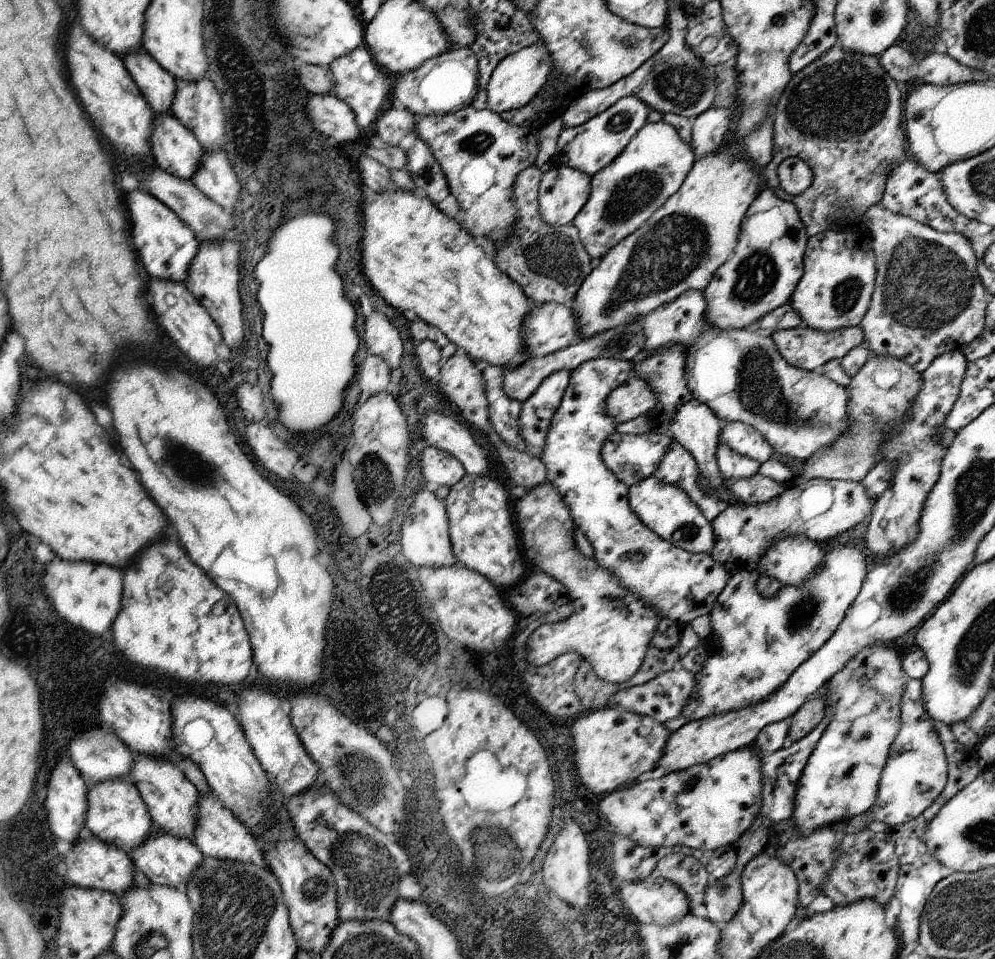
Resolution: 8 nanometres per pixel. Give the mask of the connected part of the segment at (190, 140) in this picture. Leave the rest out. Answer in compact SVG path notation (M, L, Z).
M171 112L155 114L149 144L151 162L155 162L157 168L163 168L165 172L183 180L191 180L205 152L195 134L187 126L183 126Z

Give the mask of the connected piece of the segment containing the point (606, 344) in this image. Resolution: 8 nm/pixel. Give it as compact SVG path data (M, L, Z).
M627 324L627 326L619 326L619 328L613 328L613 330L607 330L595 338L589 338L585 342L573 342L569 344L565 350L559 350L559 352L553 352L545 358L527 358L525 364L521 368L515 368L515 370L509 370L503 378L503 392L511 398L511 400L517 400L517 402L525 402L527 398L531 398L531 394L535 394L535 390L539 388L539 384L549 378L551 374L557 374L557 372L571 372L575 370L579 364L587 362L587 360L593 360L593 358L617 358L617 360L633 360L643 348L645 348L645 334L643 334L643 326L639 324Z

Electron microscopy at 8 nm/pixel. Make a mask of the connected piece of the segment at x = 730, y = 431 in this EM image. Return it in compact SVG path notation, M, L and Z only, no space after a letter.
M743 422L723 424L719 444L727 444L735 452L739 452L747 458L753 458L761 464L767 462L773 454L773 446L765 440L765 436L757 428L743 424Z

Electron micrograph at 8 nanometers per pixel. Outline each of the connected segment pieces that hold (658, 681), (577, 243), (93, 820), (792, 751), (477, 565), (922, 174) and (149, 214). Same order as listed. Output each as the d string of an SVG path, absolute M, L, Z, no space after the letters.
M667 670L659 676L655 676L653 680L641 684L641 686L633 686L629 690L617 690L611 698L611 706L617 706L621 710L627 710L627 712L633 712L633 714L641 714L641 716L649 716L657 722L665 722L665 720L671 720L671 718L677 718L681 716L681 708L689 702L689 698L693 696L695 692L695 676L687 670Z
M535 164L531 168L525 168L517 176L513 186L513 204L517 208L517 222L511 230L511 236L505 242L491 246L483 242L483 246L489 250L495 266L501 272L505 272L513 282L517 282L527 298L531 298L537 304L547 302L569 304L571 300L575 300L575 294L579 292L583 280L589 276L591 256L585 252L579 232L575 232L575 226L571 224L551 226L545 220L541 220L537 210L537 190L541 178L543 172Z
M127 778L97 782L87 790L87 814L83 826L87 826L95 838L101 838L107 844L115 844L125 852L131 852L135 846L139 846L145 838L151 836L155 828L145 800L141 798L137 786Z
M829 716L821 720L821 724L809 732L809 736L801 738L799 742L793 742L789 748L777 748L775 752L771 754L765 754L761 758L761 770L763 770L763 810L761 810L761 816L769 820L769 824L777 824L777 822L787 822L793 814L793 798L795 798L795 788L797 788L797 782L801 778L801 772L807 764L807 758L811 756L817 740L821 738L825 726L829 724Z
M465 474L449 488L449 494L443 502L447 506L449 540L453 544L453 556L457 564L483 574L501 592L515 588L521 582L519 578L523 578L523 556L517 554L519 532L513 528L515 514L511 512L501 484L491 478Z
M903 158L903 162L893 168L889 174L887 174L887 180L885 180L885 192L881 196L881 204L895 212L895 214L901 214L901 216L907 216L909 220L917 220L941 234L963 234L967 240L969 240L969 234L977 228L977 220L967 220L967 216L959 214L949 202L947 202L947 194L943 190L943 184L939 180L937 174L931 174L927 172L921 164L913 162L911 158Z
M141 188L129 192L125 204L129 208L129 222L133 228L133 246L137 248L137 256L143 262L145 272L153 278L185 282L191 262L199 250L199 238L195 232L169 206Z

